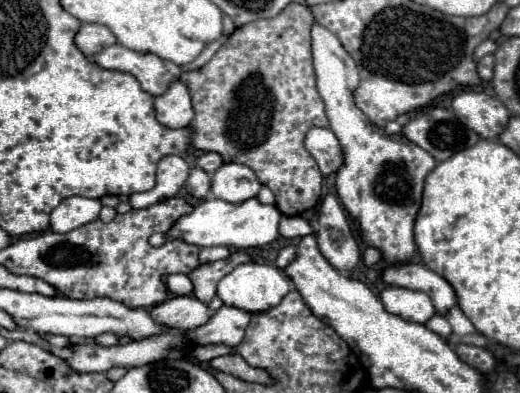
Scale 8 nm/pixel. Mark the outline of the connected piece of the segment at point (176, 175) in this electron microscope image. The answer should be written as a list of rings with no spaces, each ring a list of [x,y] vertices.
[[[164,156],[158,162],[158,174],[156,174],[156,186],[148,192],[138,192],[130,196],[132,208],[146,208],[154,202],[162,202],[166,198],[172,198],[178,194],[178,190],[184,186],[186,178],[190,174],[190,166],[180,156]]]

